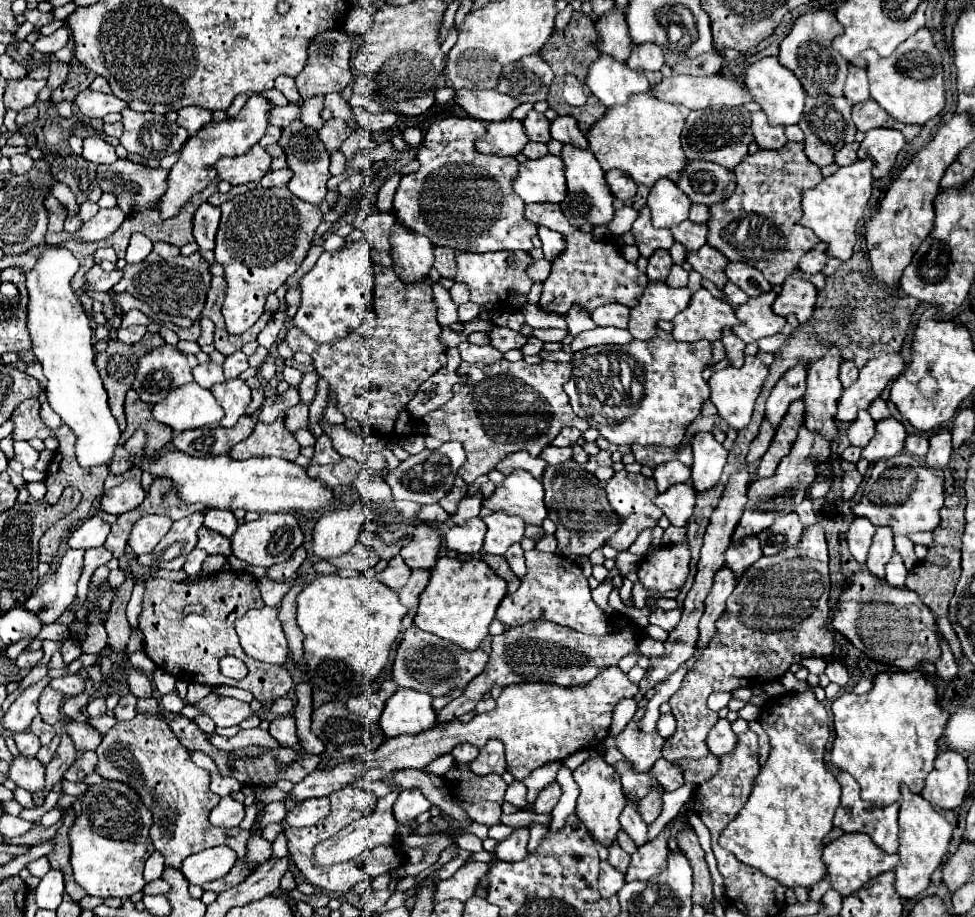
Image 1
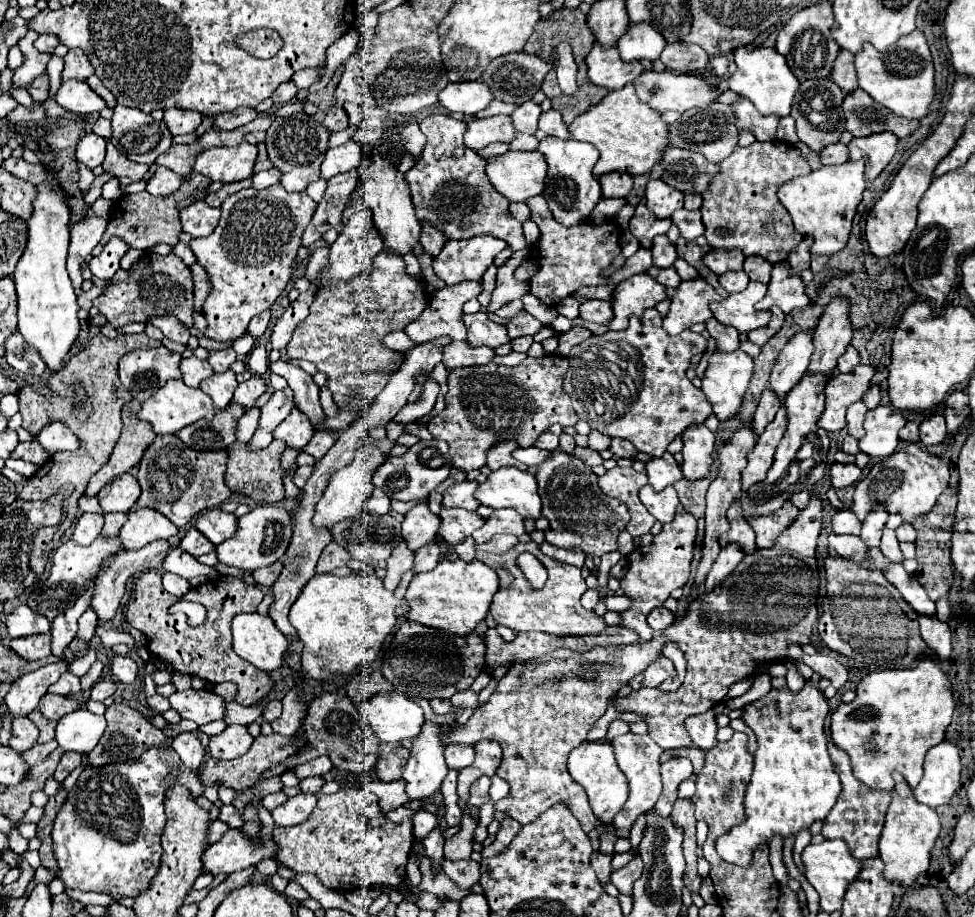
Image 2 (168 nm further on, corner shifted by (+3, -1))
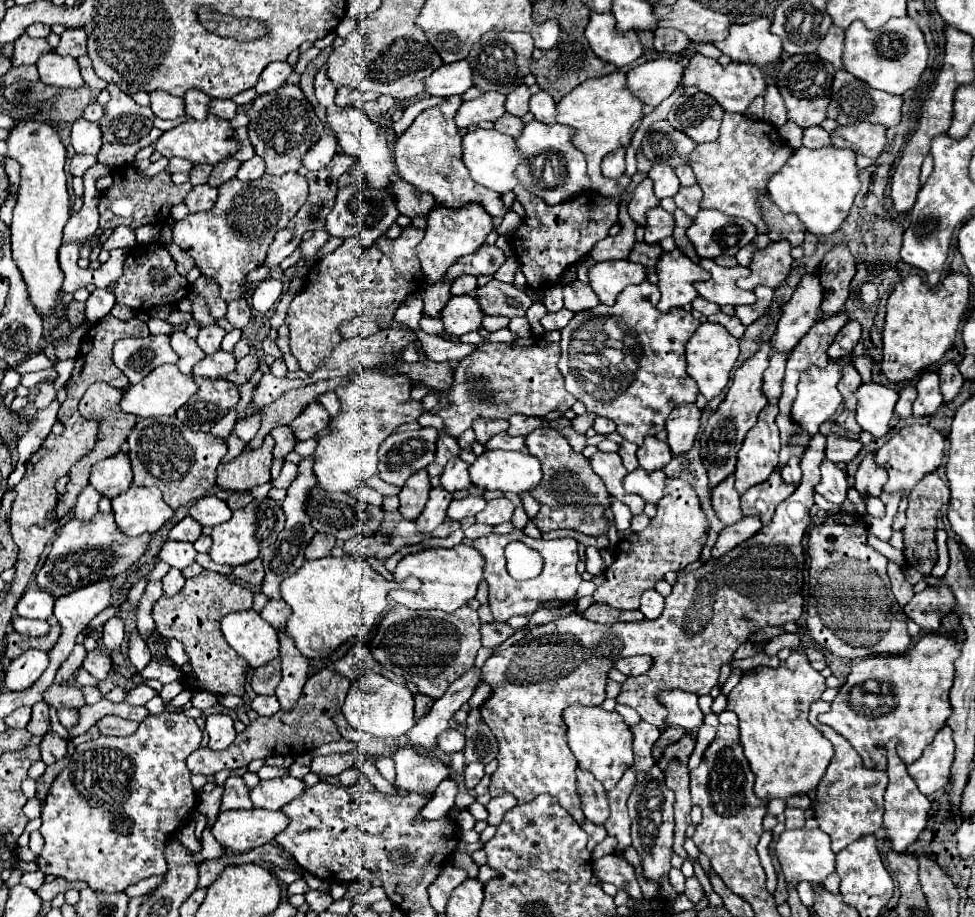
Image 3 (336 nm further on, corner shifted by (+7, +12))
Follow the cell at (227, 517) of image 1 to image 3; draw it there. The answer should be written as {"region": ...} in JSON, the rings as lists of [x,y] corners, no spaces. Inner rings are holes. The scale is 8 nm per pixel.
{"region":[[[207,495],[207,497],[201,497],[201,499],[191,503],[189,515],[195,521],[199,521],[201,525],[213,527],[213,525],[229,521],[231,519],[231,509],[227,507],[225,501],[217,499],[215,495]]]}

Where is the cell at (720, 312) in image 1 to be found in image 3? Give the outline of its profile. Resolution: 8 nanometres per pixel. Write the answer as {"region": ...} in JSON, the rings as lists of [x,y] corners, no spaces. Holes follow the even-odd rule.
{"region":[[[679,249],[665,251],[661,255],[661,261],[657,261],[655,269],[661,289],[661,299],[657,303],[657,309],[663,313],[673,307],[683,307],[691,303],[697,297],[693,283],[709,279],[709,273],[705,273],[705,269],[693,263]]]}

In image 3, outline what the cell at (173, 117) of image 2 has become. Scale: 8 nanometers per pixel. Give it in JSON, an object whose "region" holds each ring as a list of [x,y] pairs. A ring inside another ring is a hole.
{"region":[[[153,91],[151,97],[151,111],[161,119],[177,119],[183,115],[183,99],[169,95],[165,91]]]}

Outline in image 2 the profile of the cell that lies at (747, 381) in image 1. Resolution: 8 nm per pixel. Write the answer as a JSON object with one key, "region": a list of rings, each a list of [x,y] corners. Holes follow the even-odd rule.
{"region":[[[713,350],[709,354],[709,368],[705,370],[705,376],[701,380],[701,390],[705,392],[707,400],[711,402],[713,414],[721,422],[731,420],[741,410],[743,396],[745,396],[745,392],[749,388],[751,378],[753,378],[753,358],[749,358],[745,352],[735,350],[731,354],[723,354],[723,352]]]}

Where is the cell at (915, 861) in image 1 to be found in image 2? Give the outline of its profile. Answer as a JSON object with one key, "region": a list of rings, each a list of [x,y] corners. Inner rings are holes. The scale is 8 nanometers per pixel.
{"region":[[[893,774],[895,788],[893,788],[893,802],[885,816],[885,828],[879,842],[879,856],[885,862],[885,880],[897,882],[903,888],[913,888],[915,880],[929,870],[931,850],[935,840],[939,838],[941,824],[939,816],[933,808],[919,804],[913,798],[913,792],[901,774]]]}

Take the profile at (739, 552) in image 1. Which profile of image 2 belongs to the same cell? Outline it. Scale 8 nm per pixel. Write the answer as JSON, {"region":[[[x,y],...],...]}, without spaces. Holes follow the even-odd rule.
{"region":[[[739,500],[727,510],[727,518],[729,518],[731,528],[721,536],[721,546],[727,546],[729,542],[737,542],[745,554],[753,554],[753,550],[757,550],[757,546],[755,546],[755,532],[745,522],[745,518],[741,514]]]}

